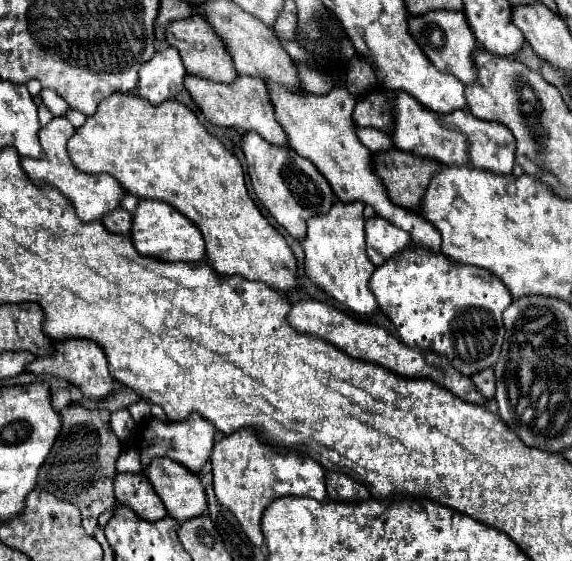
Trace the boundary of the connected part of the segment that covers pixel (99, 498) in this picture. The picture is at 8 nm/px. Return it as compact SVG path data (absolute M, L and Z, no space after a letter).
M64 407L60 411L62 431L50 451L46 463L38 473L38 487L48 493L62 497L78 505L82 513L82 527L86 533L94 533L98 527L98 517L116 501L114 497L114 477L116 459L120 457L122 443L114 437L110 429L110 411L106 409L84 409L84 407Z

